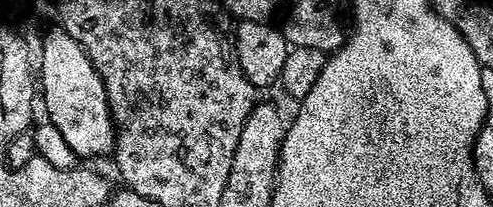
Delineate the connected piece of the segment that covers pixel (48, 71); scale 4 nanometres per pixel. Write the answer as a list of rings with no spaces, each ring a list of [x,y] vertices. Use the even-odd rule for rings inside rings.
[[[54,29],[41,47],[39,95],[45,98],[48,122],[63,133],[63,141],[67,141],[77,156],[105,155],[114,150],[115,128],[103,81],[95,65],[91,65],[91,57],[87,57],[83,45],[66,31]]]

